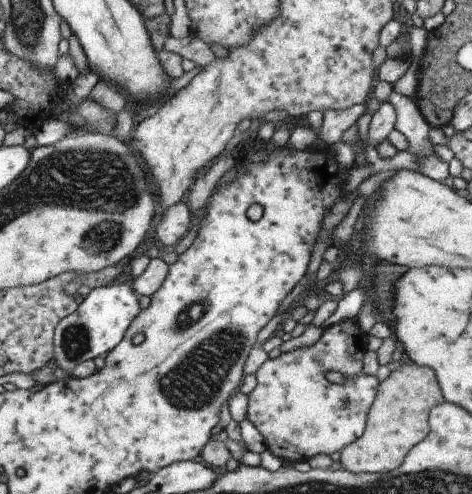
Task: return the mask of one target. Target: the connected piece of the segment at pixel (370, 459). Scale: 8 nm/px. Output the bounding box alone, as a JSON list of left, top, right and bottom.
[339,360,445,473]

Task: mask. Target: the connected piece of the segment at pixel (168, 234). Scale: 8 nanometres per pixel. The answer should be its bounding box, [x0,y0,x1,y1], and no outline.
[155,201,191,246]

